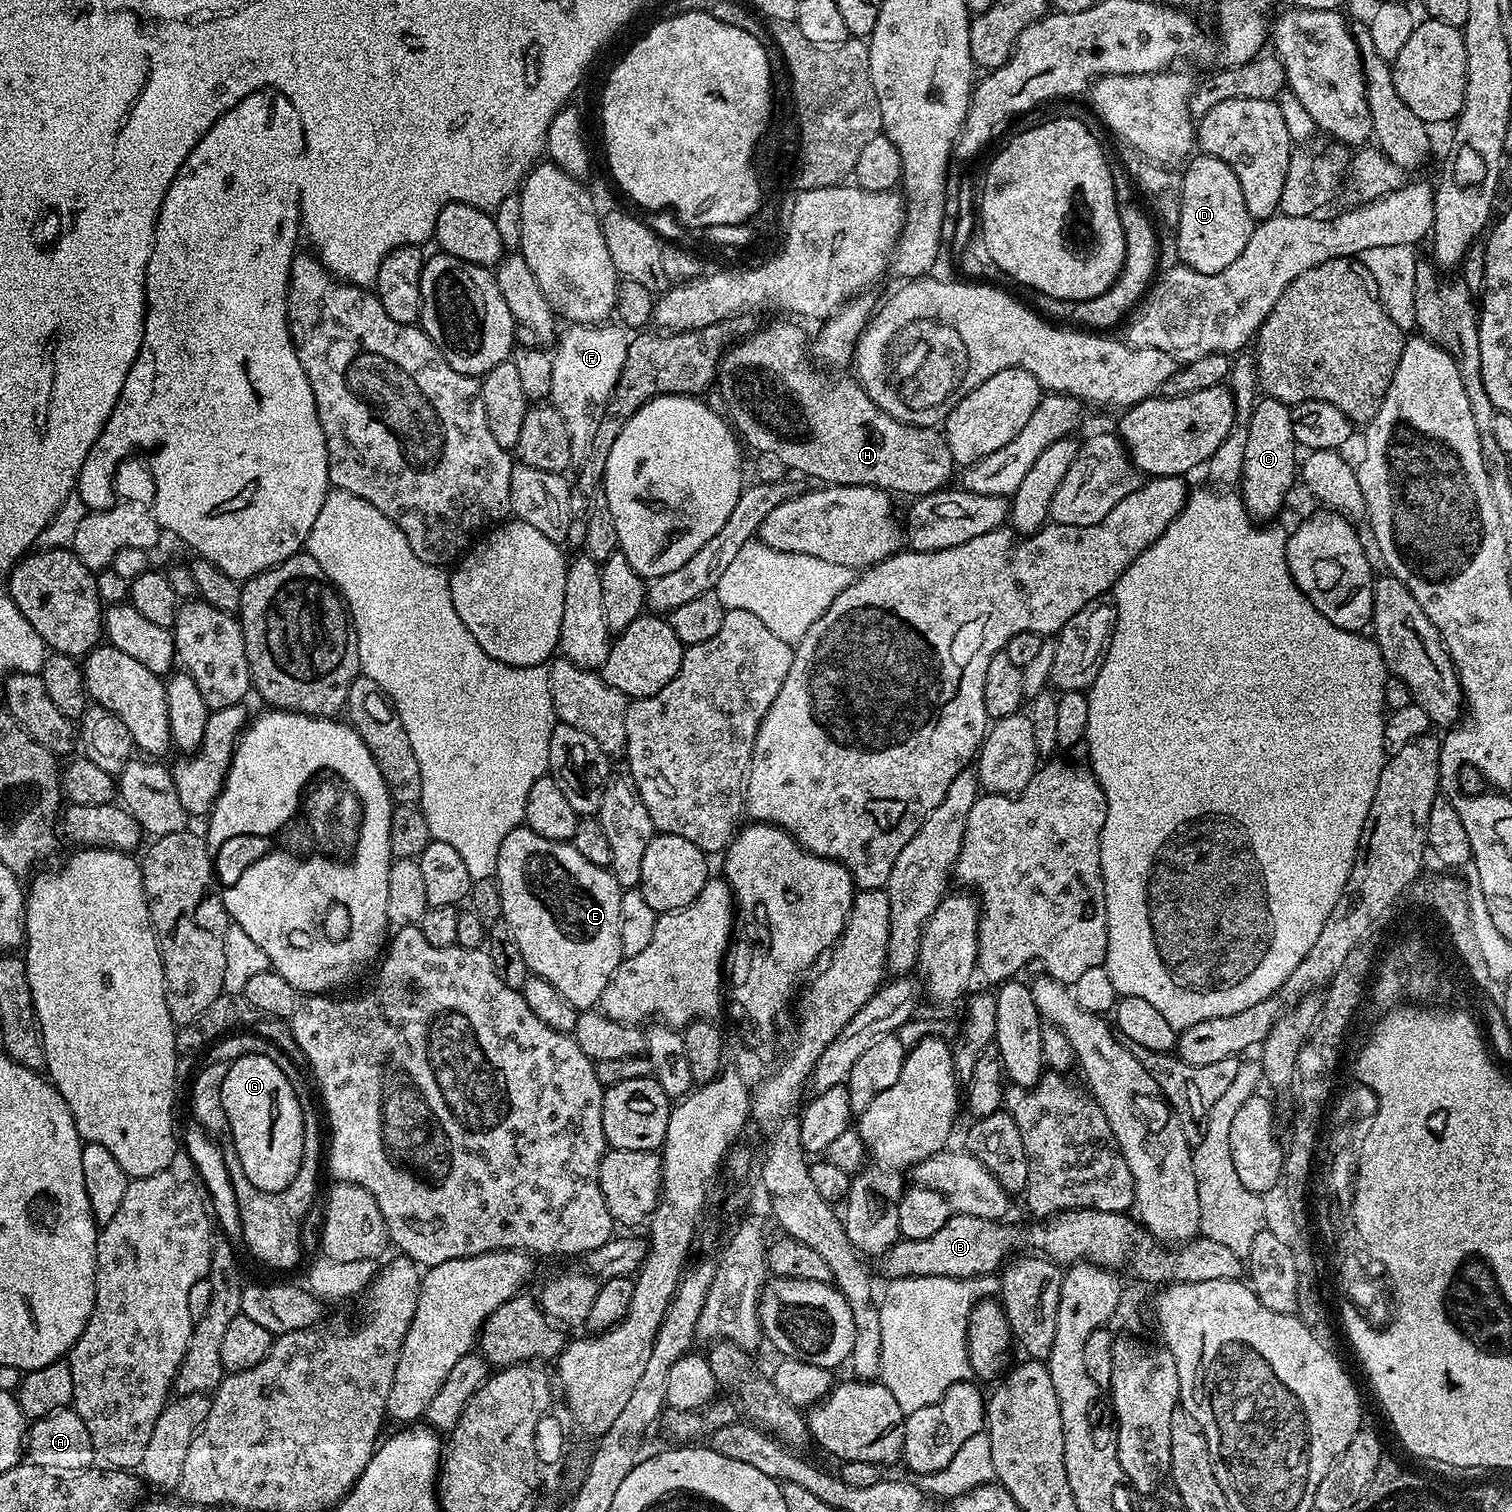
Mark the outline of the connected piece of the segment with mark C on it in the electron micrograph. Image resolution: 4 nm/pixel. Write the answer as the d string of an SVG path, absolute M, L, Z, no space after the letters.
M1261 395L1247 423L1246 430L1246 462L1242 462L1242 474L1238 485L1238 495L1244 501L1244 509L1256 522L1272 522L1280 512L1292 483L1298 480L1298 445L1294 438L1294 426L1292 425L1292 410L1289 405L1278 402L1273 396Z

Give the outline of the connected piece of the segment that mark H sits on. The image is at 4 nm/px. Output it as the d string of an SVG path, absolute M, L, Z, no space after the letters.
M768 324L764 328L764 332L756 332L744 344L741 352L725 351L720 358L720 366L718 369L718 388L720 384L720 396L724 399L724 404L728 407L726 411L727 419L730 421L731 427L738 433L739 439L745 445L756 448L757 453L775 453L784 463L785 469L801 472L804 476L813 476L816 482L823 482L825 485L834 484L865 484L871 488L882 488L889 494L897 494L896 492L905 492L908 498L919 498L929 496L932 492L938 492L949 487L948 479L952 476L952 471L958 468L955 458L950 454L950 446L945 438L943 431L936 428L919 428L913 424L903 424L894 418L890 418L890 414L886 414L882 409L868 397L863 388L855 383L847 384L844 380L831 380L828 376L819 376L816 372L811 372L804 365L803 356L806 356L806 340L804 344L804 332L796 324Z

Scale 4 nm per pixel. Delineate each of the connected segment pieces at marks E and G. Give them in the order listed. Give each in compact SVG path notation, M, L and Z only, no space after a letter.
M521 826L510 830L510 834L506 834L506 838L502 838L502 846L498 850L495 880L501 892L503 923L510 926L510 930L514 934L514 942L518 942L518 950L522 950L522 958L526 958L529 973L546 978L546 982L550 982L550 986L554 986L554 990L558 990L558 994L562 994L562 998L566 998L566 1002L570 1002L570 1006L574 1006L578 1010L595 1009L602 998L602 990L606 990L606 982L610 982L614 970L624 959L622 934L620 933L620 893L622 889L611 870L602 866L594 866L594 862L589 862L583 854L578 854L578 850L574 850L574 846L569 841L542 838L542 834L534 834L534 830Z
M249 1052L247 1056L229 1063L226 1079L222 1081L222 1107L226 1109L226 1128L230 1142L242 1162L242 1170L246 1170L246 1178L258 1190L263 1192L281 1192L294 1182L294 1174L298 1174L302 1154L304 1153L304 1119L298 1106L296 1088L290 1086L286 1074L274 1060L262 1054Z

